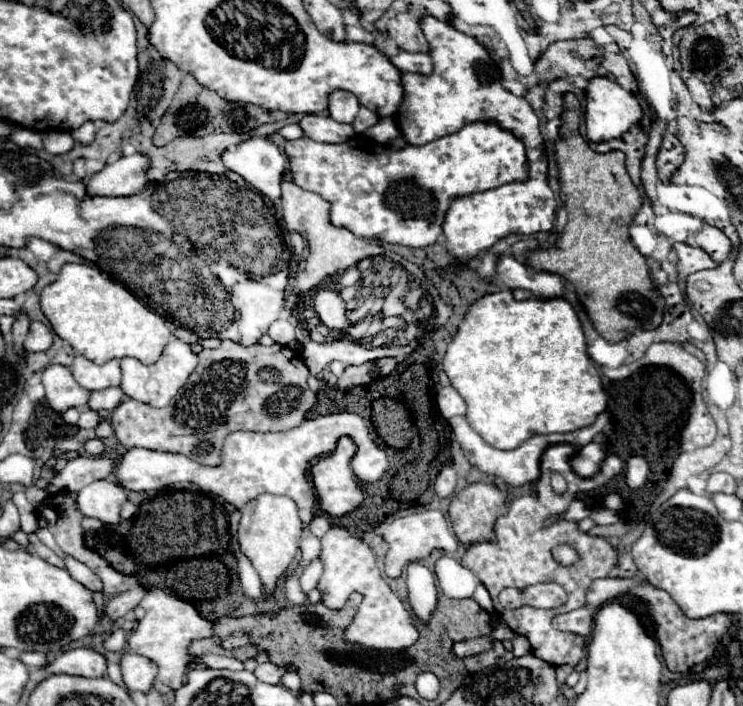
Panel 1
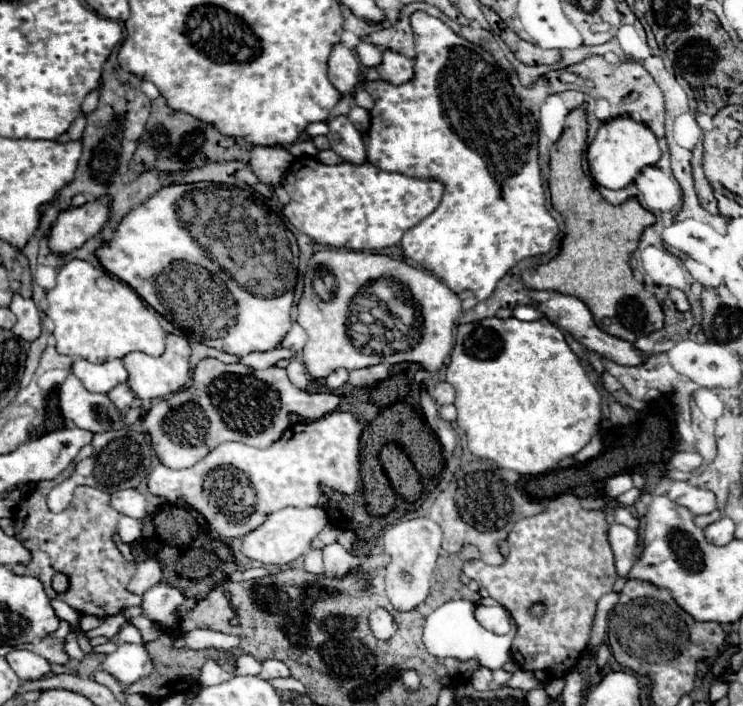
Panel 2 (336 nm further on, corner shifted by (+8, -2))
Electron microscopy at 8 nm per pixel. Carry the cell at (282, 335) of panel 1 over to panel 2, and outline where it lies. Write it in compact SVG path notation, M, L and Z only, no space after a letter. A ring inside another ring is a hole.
M294 323L290 333L284 337L282 347L288 347L290 351L300 351L304 347L304 343L306 343L306 333L298 323Z

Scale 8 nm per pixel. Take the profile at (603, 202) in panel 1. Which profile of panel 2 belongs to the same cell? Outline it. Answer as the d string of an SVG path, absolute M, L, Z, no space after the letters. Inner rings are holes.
M574 109L568 113L564 135L556 143L556 153L550 155L548 187L552 205L566 223L562 249L552 261L538 265L534 271L526 269L522 273L522 283L528 289L558 291L582 299L592 311L598 329L624 341L636 341L642 335L660 331L664 325L664 315L656 297L644 291L644 285L632 275L628 265L642 231L656 221L656 215L644 209L634 197L622 205L612 205L600 195L582 169L580 135L586 135L586 111Z

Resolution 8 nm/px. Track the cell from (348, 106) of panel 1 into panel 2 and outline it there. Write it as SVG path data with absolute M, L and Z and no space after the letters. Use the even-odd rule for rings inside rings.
M334 117L328 121L328 141L330 147L348 163L364 163L366 161L366 149L362 135L356 131L356 127L344 117Z

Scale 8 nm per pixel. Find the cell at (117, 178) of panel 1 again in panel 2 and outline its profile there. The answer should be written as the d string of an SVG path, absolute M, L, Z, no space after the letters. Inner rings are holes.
M112 197L94 199L80 207L62 211L50 231L50 249L54 253L70 253L86 239L98 235L110 219L110 201Z

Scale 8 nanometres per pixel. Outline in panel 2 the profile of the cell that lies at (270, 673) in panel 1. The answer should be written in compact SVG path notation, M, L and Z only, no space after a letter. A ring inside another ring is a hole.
M268 659L262 663L262 671L260 671L260 679L268 681L268 679L274 679L274 677L288 677L290 675L290 669L282 663L282 661L276 661L276 659Z

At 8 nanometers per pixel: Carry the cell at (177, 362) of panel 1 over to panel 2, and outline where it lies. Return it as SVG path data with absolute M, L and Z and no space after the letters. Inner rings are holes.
M168 335L166 337L166 351L160 357L150 357L144 353L128 353L122 363L128 371L128 385L134 391L134 395L138 399L158 399L158 397L166 397L172 395L180 389L184 389L190 381L190 345L188 339L184 335Z

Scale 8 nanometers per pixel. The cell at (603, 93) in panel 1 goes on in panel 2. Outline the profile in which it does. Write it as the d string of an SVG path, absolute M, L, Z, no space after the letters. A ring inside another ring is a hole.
M620 115L604 121L598 127L594 141L588 145L586 159L590 175L598 185L608 189L622 189L634 181L638 171L642 171L646 165L654 165L660 159L658 139L648 125L638 123L628 115Z

